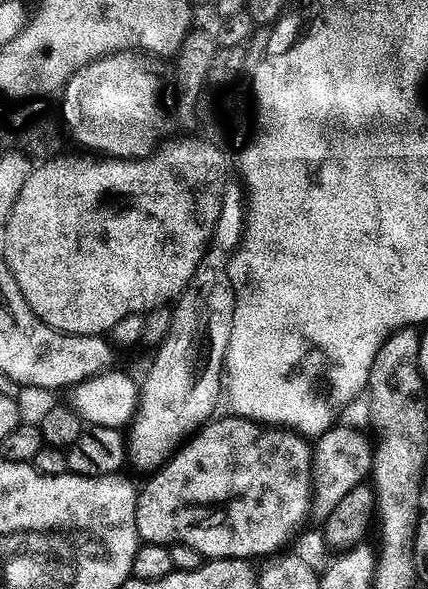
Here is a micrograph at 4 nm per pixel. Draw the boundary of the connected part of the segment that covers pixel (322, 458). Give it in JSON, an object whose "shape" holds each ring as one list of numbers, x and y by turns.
{"shape":[[336,425,314,440,311,453,311,510,310,518,322,521,333,513,333,508,349,489,360,486,370,476,373,443,351,427]]}

